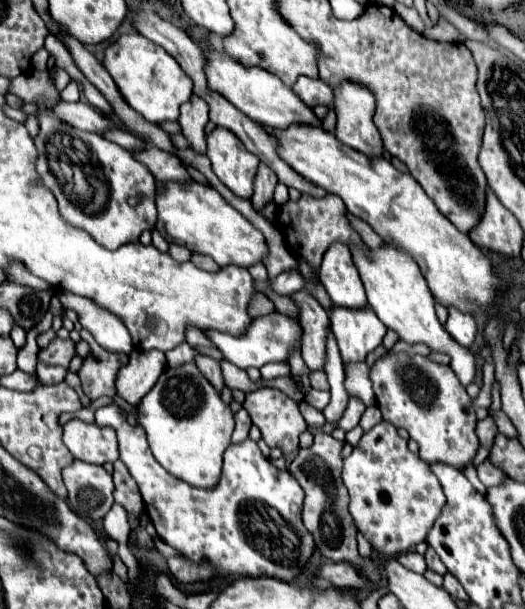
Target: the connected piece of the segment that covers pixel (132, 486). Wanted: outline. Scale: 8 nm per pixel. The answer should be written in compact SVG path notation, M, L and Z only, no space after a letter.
M116 461L113 464L112 477L116 488L114 491L115 502L120 503L126 509L126 513L140 517L140 513L144 511L144 501L140 497L136 481L130 477L130 473L122 461Z

